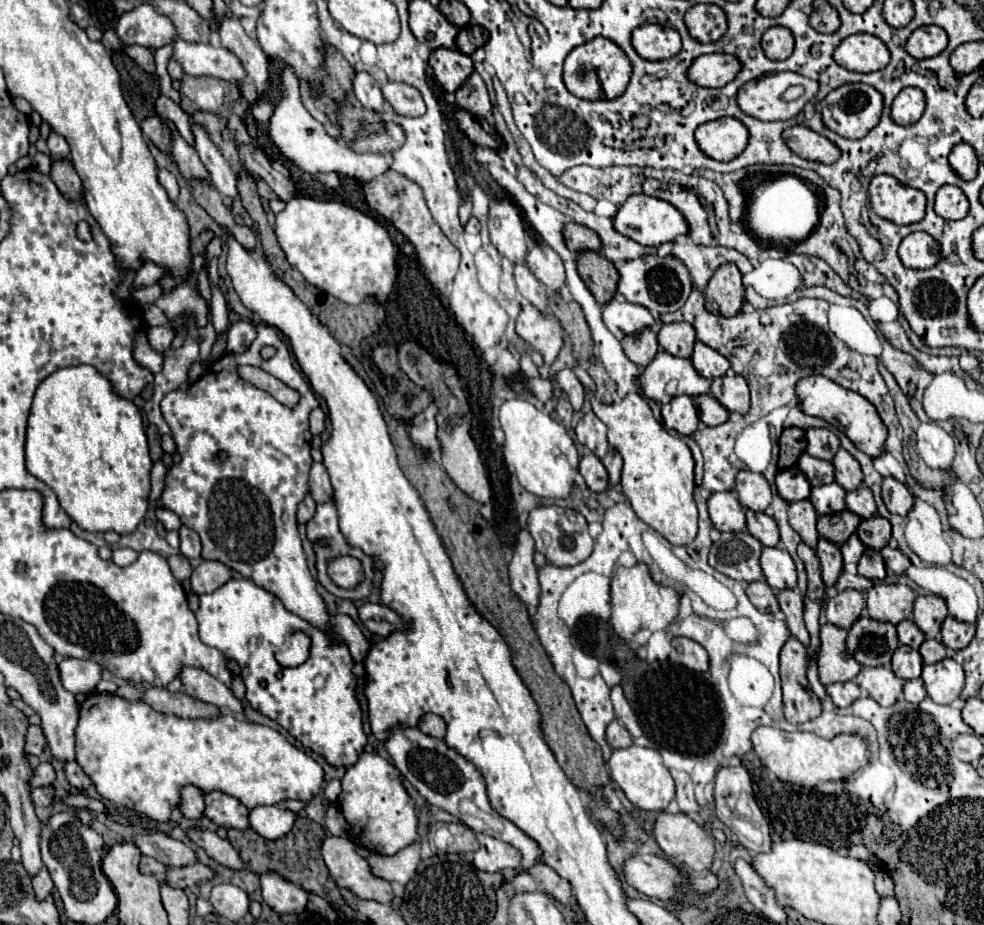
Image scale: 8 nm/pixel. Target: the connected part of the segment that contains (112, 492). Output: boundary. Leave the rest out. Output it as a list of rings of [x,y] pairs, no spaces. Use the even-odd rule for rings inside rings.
[[[79,364],[79,366],[67,366],[67,368],[61,368],[53,374],[49,374],[39,386],[37,386],[37,392],[35,392],[35,400],[33,400],[33,406],[31,406],[31,414],[29,414],[29,424],[27,424],[27,444],[25,444],[25,458],[27,458],[27,470],[39,478],[41,482],[45,482],[59,498],[59,504],[61,508],[73,518],[73,522],[83,528],[83,530],[89,530],[89,532],[107,532],[107,530],[115,530],[117,534],[131,534],[137,524],[143,520],[147,508],[149,508],[149,472],[151,472],[151,458],[149,458],[149,446],[147,446],[147,436],[145,436],[145,430],[143,430],[143,418],[141,418],[141,412],[137,410],[137,406],[115,394],[111,382],[99,372],[95,370],[93,366],[87,366],[87,364]]]

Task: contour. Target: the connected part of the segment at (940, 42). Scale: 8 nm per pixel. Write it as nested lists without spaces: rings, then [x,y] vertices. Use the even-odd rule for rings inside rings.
[[[919,26],[911,38],[905,44],[905,50],[915,56],[917,60],[923,58],[931,58],[937,56],[939,52],[943,52],[943,48],[947,48],[949,36],[943,28],[939,26]]]

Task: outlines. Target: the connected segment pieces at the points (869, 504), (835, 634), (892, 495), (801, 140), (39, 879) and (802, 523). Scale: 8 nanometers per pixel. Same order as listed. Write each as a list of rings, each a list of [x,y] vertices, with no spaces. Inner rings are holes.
[[[861,484],[853,492],[847,492],[845,502],[847,502],[847,510],[855,512],[863,520],[877,514],[877,506],[875,506],[875,500],[873,500],[873,492],[865,484]]]
[[[823,624],[821,626],[821,648],[819,648],[819,680],[823,686],[829,686],[833,682],[847,682],[853,680],[861,664],[847,652],[847,630]]]
[[[885,478],[883,480],[883,502],[891,514],[907,516],[913,508],[915,498],[905,484],[901,484],[895,478]]]
[[[805,124],[787,128],[787,132],[783,132],[783,140],[787,142],[787,146],[795,154],[799,154],[799,156],[803,156],[807,160],[833,164],[835,160],[841,158],[841,150],[837,148],[837,144],[833,144],[825,136],[813,132]]]
[[[43,866],[43,868],[35,874],[35,878],[33,878],[33,890],[35,890],[35,896],[37,896],[39,900],[49,898],[49,896],[51,896],[51,888],[53,888],[51,874],[49,874],[49,870]]]
[[[797,500],[789,504],[789,524],[793,526],[795,532],[799,532],[805,544],[809,544],[811,548],[817,546],[817,540],[819,540],[817,528],[815,528],[817,512],[809,500]]]

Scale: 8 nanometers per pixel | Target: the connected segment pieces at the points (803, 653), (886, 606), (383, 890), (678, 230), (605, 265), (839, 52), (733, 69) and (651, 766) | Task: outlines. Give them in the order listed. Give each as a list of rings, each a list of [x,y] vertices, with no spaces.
[[[795,636],[781,650],[781,684],[785,718],[791,724],[801,724],[821,714],[821,702],[807,682],[807,648]]]
[[[877,582],[867,592],[867,612],[869,612],[871,618],[881,620],[881,622],[899,624],[901,620],[911,620],[913,602],[915,602],[915,592],[905,584],[881,584],[881,582]]]
[[[327,836],[321,854],[333,880],[341,888],[351,890],[361,898],[373,898],[385,904],[393,900],[391,884],[385,878],[373,876],[369,862],[355,852],[351,840]]]
[[[647,194],[629,196],[627,202],[615,214],[613,224],[615,224],[615,230],[621,232],[623,236],[627,236],[643,246],[653,246],[653,248],[657,248],[663,242],[673,242],[677,236],[689,232],[689,224],[685,220],[685,216],[673,204],[647,196]]]
[[[581,252],[579,274],[601,306],[613,300],[619,284],[619,272],[613,266],[613,262],[609,262],[605,256],[597,252]]]
[[[853,34],[835,50],[837,64],[853,72],[875,72],[889,64],[889,48],[873,34]]]
[[[715,52],[699,56],[689,68],[689,80],[705,88],[723,88],[741,72],[743,64],[733,54]]]
[[[633,744],[629,748],[615,750],[607,766],[609,766],[611,780],[641,810],[663,812],[663,810],[667,810],[669,802],[675,798],[675,782],[673,782],[669,770],[665,768],[659,750],[655,750],[655,748],[641,748],[641,746]]]

